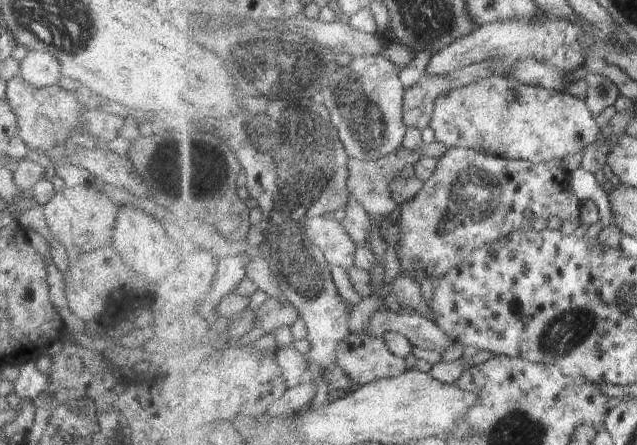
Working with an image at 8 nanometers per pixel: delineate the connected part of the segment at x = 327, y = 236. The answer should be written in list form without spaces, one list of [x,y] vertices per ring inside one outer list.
[[[317,216],[306,222],[306,233],[333,267],[347,269],[356,266],[358,244],[342,221]]]

